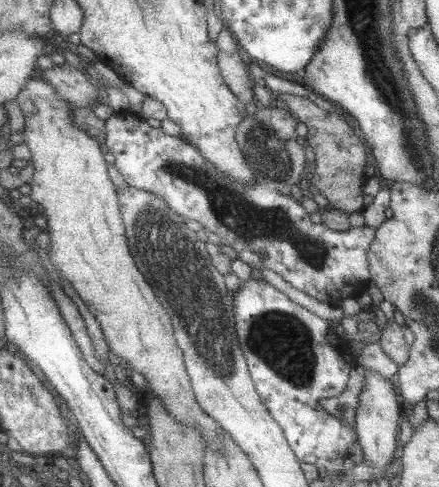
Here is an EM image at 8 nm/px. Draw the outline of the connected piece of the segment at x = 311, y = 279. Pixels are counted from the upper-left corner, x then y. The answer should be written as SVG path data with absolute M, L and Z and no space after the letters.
M126 109L120 112L115 112L109 119L105 120L105 127L105 142L103 142L103 145L105 146L106 151L111 152L115 157L114 164L118 168L118 171L123 175L123 178L126 179L128 185L140 188L140 190L148 190L148 192L152 192L153 194L164 198L166 202L168 202L168 205L171 206L172 210L177 214L180 214L186 220L190 219L197 221L203 226L202 230L206 234L216 235L219 244L234 249L237 253L237 258L240 261L248 264L250 267L254 267L254 269L271 270L272 272L279 274L286 282L288 282L288 284L290 284L290 286L296 288L296 290L305 292L308 296L312 296L312 298L315 298L318 302L327 302L332 306L338 306L343 298L356 297L360 293L366 291L367 283L370 280L370 271L368 271L368 259L366 259L366 256L368 256L368 244L370 244L370 241L374 238L376 230L364 225L360 228L351 227L346 231L334 231L330 228L326 228L326 226L323 226L321 223L312 224L304 208L290 196L282 196L282 194L278 192L277 186L268 184L264 181L252 184L252 186L250 186L250 184L242 186L242 184L234 182L234 180L228 178L228 175L220 172L211 162L208 162L207 159L204 158L202 151L197 146L194 146L191 141L188 141L184 136L172 136L171 134L166 134L161 126L153 128L146 122L146 118L142 118L134 110Z

